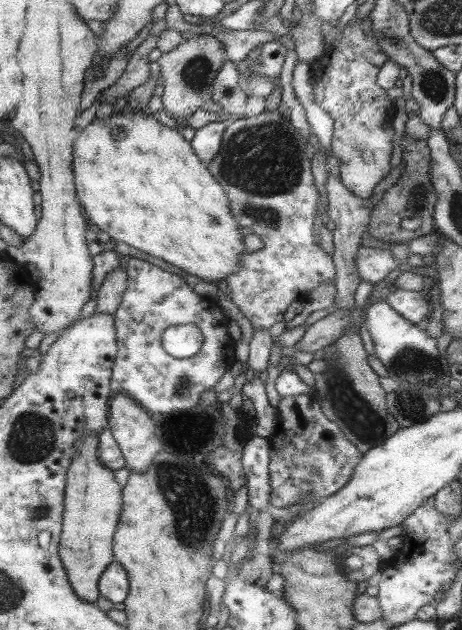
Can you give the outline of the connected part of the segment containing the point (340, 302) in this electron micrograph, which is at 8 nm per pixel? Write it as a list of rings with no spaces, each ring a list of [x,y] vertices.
[[[335,170],[327,174],[324,186],[325,194],[327,194],[326,217],[329,221],[333,221],[334,224],[332,230],[334,251],[331,254],[334,263],[334,303],[337,304],[337,309],[352,309],[354,307],[354,293],[361,279],[356,267],[358,246],[361,242],[361,234],[363,234],[364,230],[367,230],[374,204],[369,199],[362,199],[351,194],[341,184]]]

